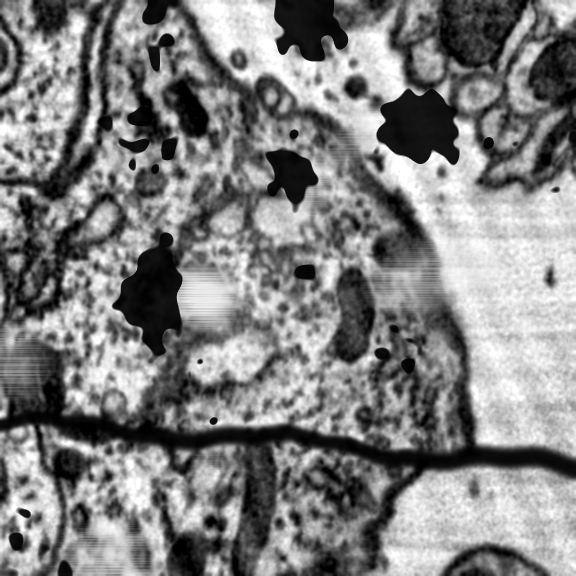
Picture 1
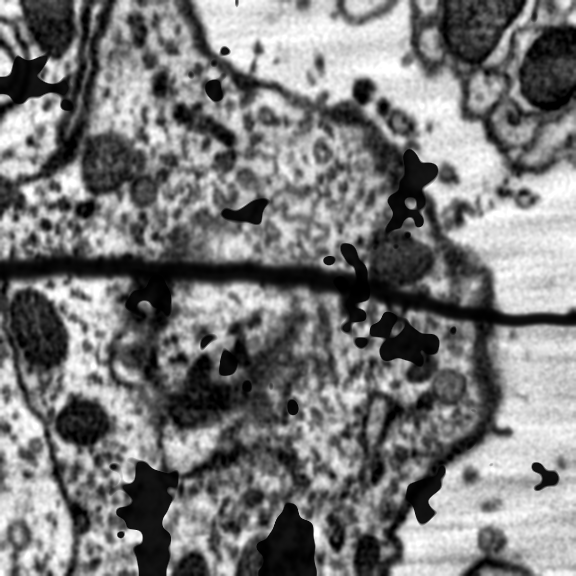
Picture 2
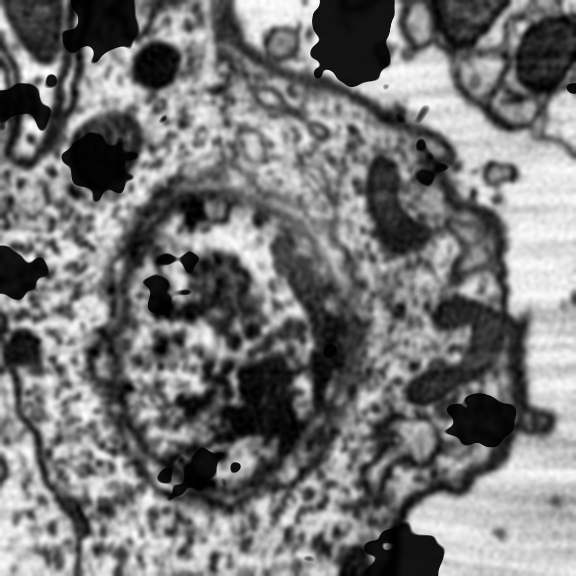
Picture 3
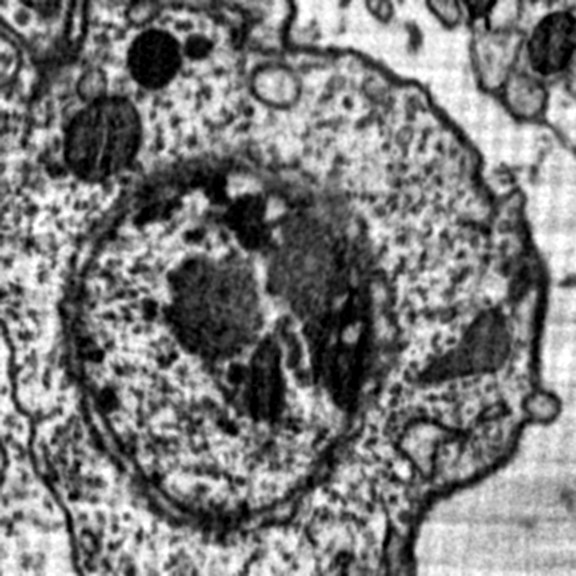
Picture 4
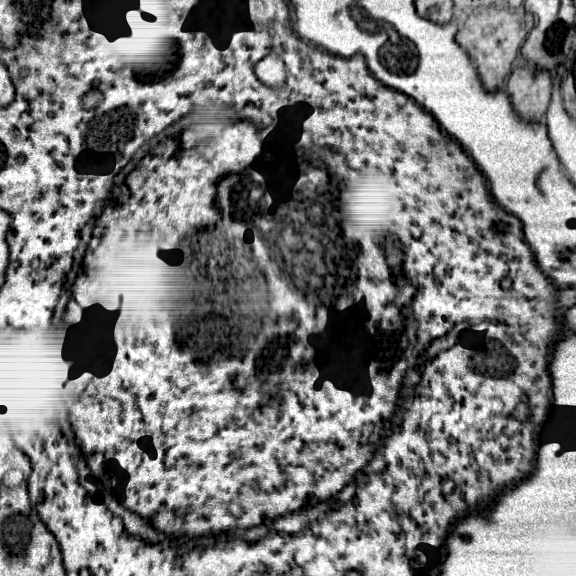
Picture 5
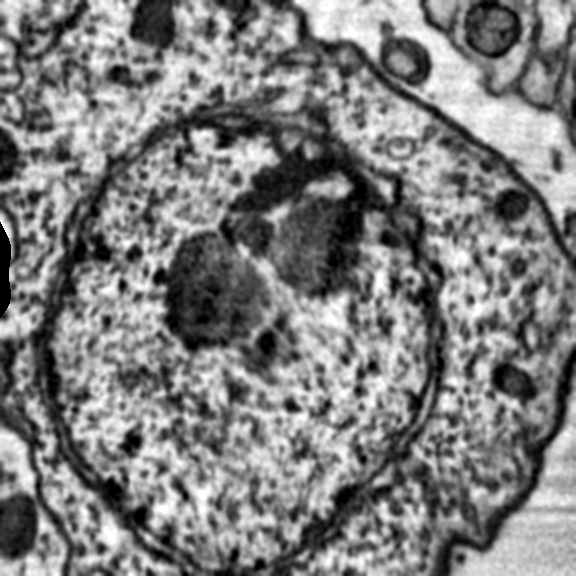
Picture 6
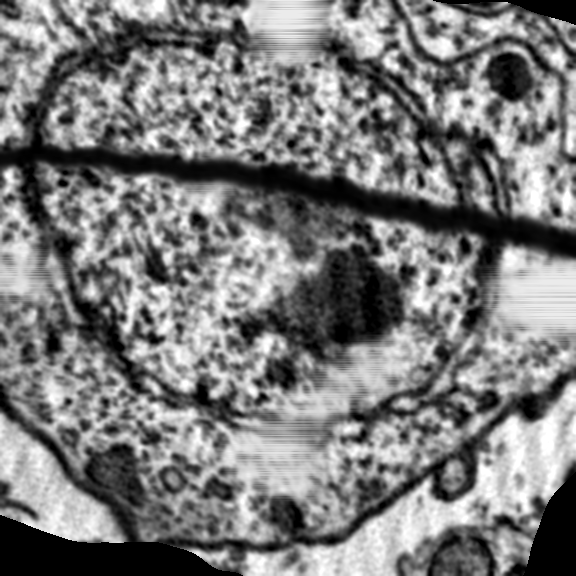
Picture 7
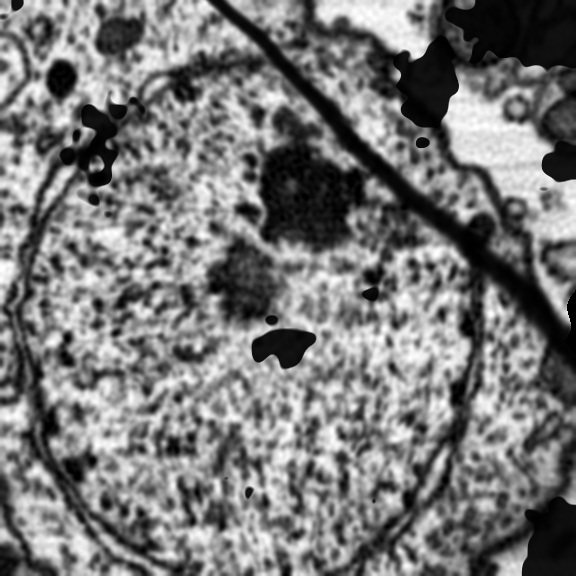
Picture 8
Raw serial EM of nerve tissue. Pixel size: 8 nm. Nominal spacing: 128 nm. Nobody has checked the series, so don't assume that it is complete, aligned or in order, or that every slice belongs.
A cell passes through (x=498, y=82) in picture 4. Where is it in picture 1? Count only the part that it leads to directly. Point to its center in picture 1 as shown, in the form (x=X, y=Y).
(x=478, y=93)

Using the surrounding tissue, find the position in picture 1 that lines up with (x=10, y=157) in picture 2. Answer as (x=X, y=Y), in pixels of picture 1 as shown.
(x=9, y=146)

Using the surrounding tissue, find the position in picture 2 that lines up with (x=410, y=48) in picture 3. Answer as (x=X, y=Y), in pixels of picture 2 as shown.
(x=424, y=49)

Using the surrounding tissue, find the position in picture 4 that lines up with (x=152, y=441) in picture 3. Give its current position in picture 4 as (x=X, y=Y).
(x=151, y=436)

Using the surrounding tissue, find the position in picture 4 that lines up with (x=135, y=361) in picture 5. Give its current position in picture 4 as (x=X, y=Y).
(x=134, y=350)

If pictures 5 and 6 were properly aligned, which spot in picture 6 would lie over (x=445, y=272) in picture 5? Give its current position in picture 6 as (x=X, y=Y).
(x=452, y=263)

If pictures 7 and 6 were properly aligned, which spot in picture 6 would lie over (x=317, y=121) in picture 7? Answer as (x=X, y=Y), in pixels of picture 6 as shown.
(x=94, y=333)

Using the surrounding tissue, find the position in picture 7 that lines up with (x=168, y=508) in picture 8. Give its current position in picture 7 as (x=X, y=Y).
(x=131, y=86)

